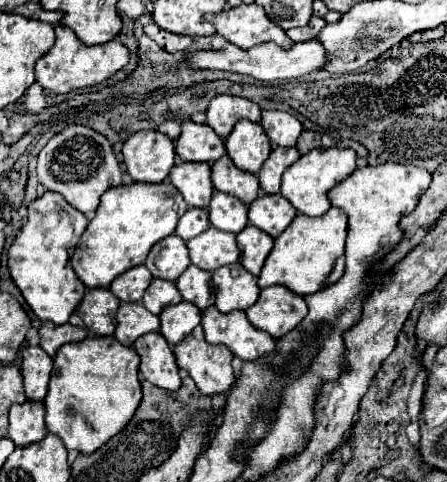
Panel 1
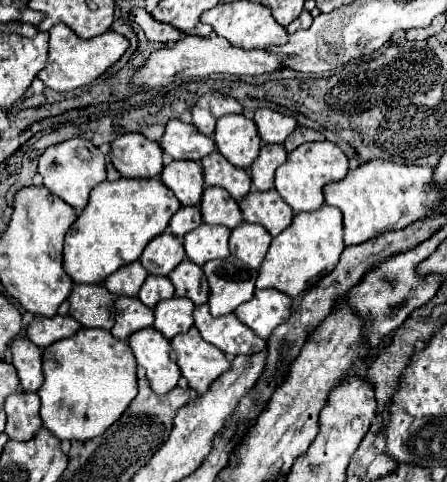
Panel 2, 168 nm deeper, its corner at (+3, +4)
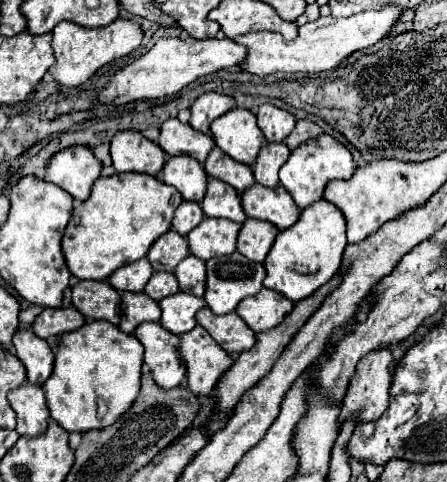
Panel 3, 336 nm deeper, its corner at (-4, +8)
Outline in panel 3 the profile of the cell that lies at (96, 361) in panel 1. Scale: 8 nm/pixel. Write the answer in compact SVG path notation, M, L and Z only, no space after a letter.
M86 322L76 332L68 332L62 338L48 340L54 352L52 376L44 382L44 392L52 418L68 432L88 432L112 426L136 400L140 390L140 368L144 362L144 348L132 336L120 332L118 326L110 322Z

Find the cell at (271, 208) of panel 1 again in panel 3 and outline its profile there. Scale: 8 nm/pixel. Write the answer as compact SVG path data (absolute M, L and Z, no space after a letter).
M254 184L240 196L240 200L246 216L272 222L280 230L296 224L300 216L300 208L294 204L294 198L282 184L278 184L276 188L264 188L262 184Z

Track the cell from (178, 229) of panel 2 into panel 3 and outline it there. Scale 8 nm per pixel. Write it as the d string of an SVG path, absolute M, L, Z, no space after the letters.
M182 202L178 206L178 210L176 210L176 214L174 214L172 228L176 232L180 232L182 236L186 236L202 220L204 220L204 212L202 212L202 206L198 202Z

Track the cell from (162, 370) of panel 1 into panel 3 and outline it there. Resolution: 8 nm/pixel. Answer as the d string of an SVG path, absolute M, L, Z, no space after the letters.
M158 322L140 324L134 336L146 350L144 362L150 366L156 384L164 390L176 388L186 376L186 366L178 354L180 338L162 328Z

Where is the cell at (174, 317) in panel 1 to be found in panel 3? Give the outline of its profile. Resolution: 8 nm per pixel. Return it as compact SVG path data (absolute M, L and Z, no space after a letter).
M184 292L162 298L160 300L160 308L162 308L160 324L168 332L180 336L196 326L196 312L204 306L206 306L206 302L202 298L192 296L192 294L184 294Z

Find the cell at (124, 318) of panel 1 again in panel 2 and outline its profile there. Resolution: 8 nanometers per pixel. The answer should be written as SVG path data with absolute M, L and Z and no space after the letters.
M119 296L115 300L115 326L111 330L115 338L125 340L133 332L149 326L153 326L153 310L141 304L139 298Z

